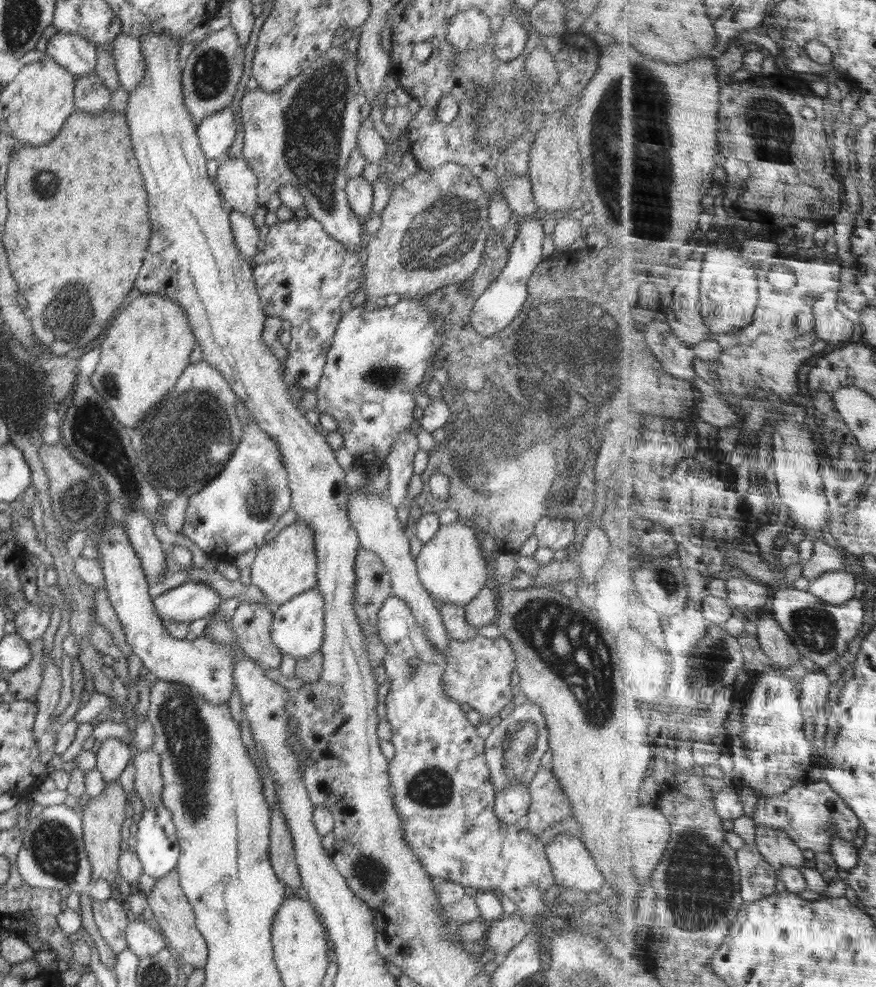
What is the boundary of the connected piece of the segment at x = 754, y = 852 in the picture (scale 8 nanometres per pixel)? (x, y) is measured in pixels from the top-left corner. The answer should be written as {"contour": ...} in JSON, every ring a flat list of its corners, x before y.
{"contour":[[746,844,746,847,738,851,738,856,742,871,743,899,746,902,756,902,778,892,778,872,765,860,757,846]]}

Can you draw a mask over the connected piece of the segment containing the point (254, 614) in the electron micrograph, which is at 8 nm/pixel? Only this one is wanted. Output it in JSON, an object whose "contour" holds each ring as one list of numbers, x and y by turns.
{"contour":[[240,602,231,620,235,640,243,652,266,668,279,668,281,650,271,637,273,611,257,602]]}

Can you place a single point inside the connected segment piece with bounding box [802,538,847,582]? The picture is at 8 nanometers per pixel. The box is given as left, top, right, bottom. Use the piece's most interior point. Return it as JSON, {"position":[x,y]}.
{"position":[826,558]}

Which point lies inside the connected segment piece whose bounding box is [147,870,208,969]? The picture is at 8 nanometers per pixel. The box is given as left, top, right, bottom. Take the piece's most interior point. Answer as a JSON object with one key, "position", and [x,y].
{"position":[174,917]}

